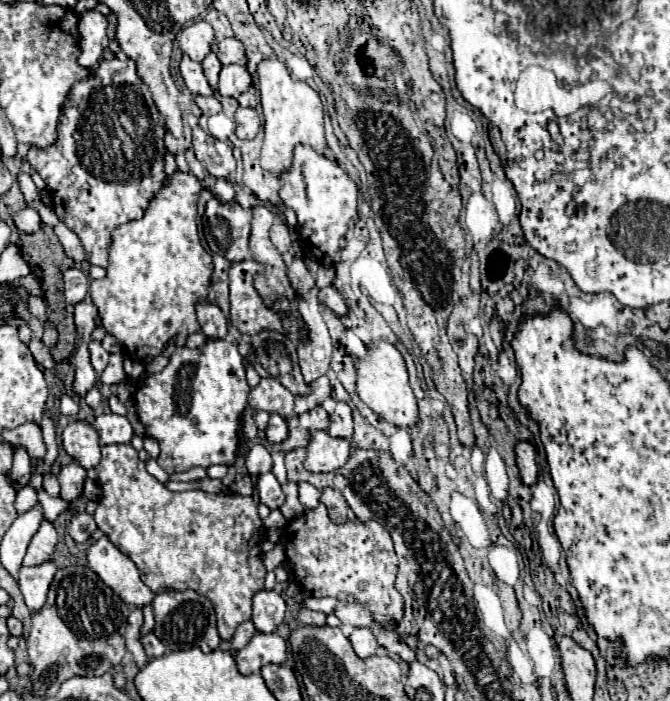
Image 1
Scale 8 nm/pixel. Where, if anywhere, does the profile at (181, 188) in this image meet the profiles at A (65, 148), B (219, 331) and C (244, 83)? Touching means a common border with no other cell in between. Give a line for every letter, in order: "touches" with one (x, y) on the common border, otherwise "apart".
A: touches (131, 220)
B: touches (196, 313)
C: apart

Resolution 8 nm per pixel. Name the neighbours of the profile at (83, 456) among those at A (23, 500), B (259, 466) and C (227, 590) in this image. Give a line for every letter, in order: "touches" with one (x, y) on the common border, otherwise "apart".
A: apart
B: apart
C: touches (99, 458)

